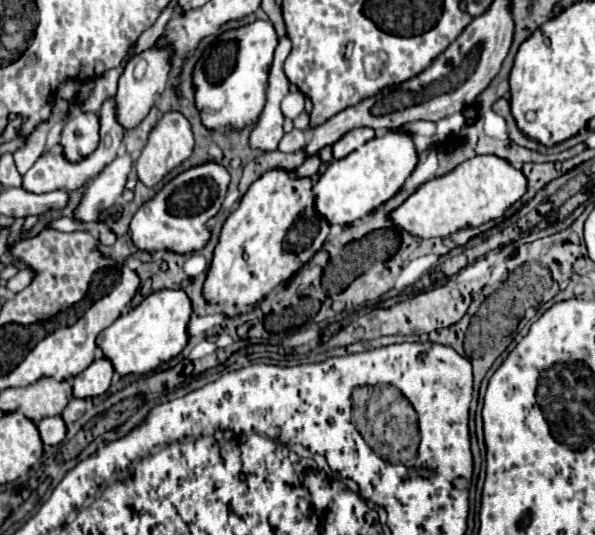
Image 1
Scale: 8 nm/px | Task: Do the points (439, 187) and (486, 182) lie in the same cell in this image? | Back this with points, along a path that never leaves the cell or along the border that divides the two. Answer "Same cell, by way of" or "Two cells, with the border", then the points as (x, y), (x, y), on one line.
Same cell, by way of (463, 190)

